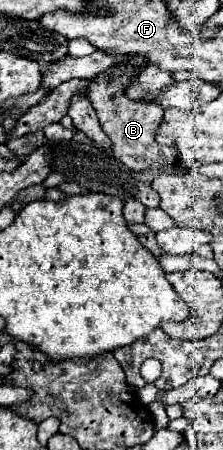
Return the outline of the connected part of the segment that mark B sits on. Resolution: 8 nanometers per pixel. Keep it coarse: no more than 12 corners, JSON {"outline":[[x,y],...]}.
{"outline":[[129,55],[93,77],[87,99],[129,171],[169,169],[175,147],[155,141],[163,107],[125,95],[149,65]]}

